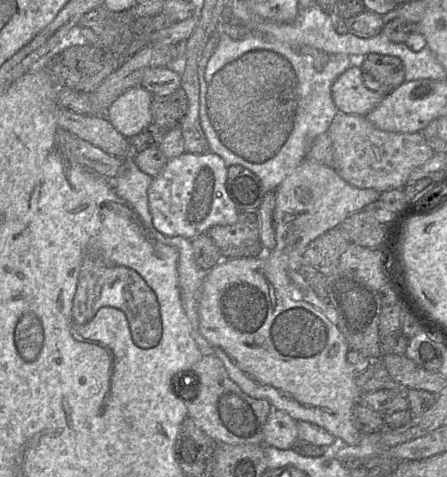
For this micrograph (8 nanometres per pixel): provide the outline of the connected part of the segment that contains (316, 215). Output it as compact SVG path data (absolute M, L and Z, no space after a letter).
M304 159L276 189L275 205L275 247L265 252L265 257L247 257L223 259L215 267L206 272L201 288L199 300L199 330L202 336L214 349L214 354L222 361L230 379L248 396L256 399L267 400L272 408L287 413L295 421L303 421L322 427L332 434L337 442L353 445L358 443L361 433L356 425L355 408L361 403L362 393L355 383L356 375L347 362L347 353L350 350L344 336L320 310L304 301L294 284L289 279L289 271L301 261L301 256L307 246L316 238L327 231L338 227L350 215L359 212L367 205L379 200L380 192L373 189L359 189L345 182L333 168Z

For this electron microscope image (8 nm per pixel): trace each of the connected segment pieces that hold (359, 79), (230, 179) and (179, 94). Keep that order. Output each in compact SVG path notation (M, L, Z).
M354 63L333 83L331 95L339 113L366 116L388 94L372 91L364 85L363 73Z
M241 165L227 167L225 187L238 212L258 209L265 194L258 177Z
M180 87L168 95L153 95L150 105L152 123L165 133L180 128L188 107L184 90Z

